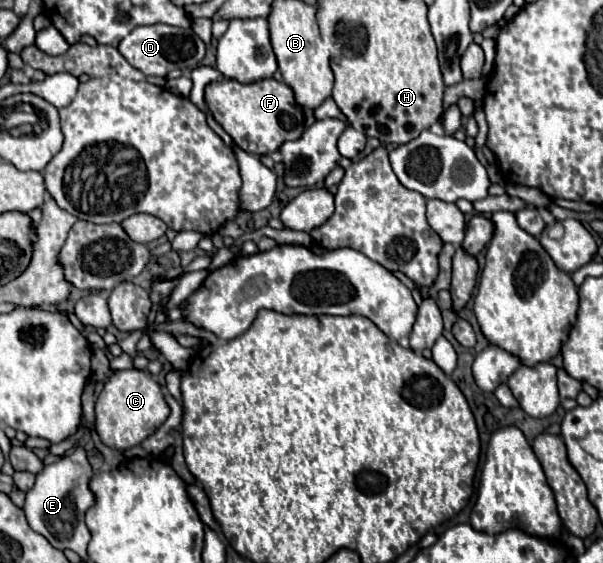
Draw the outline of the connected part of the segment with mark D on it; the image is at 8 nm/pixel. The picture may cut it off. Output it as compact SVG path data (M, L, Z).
M157 23L153 27L137 27L133 35L127 35L119 43L121 55L139 71L145 75L159 75L165 77L171 69L181 71L193 71L201 65L207 53L207 45L199 35L195 35L193 29L181 29L181 27L169 27L163 23Z

